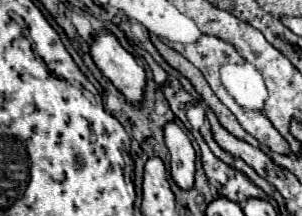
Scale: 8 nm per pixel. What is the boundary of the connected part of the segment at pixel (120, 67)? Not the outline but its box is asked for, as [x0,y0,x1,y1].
[91,31,145,105]

